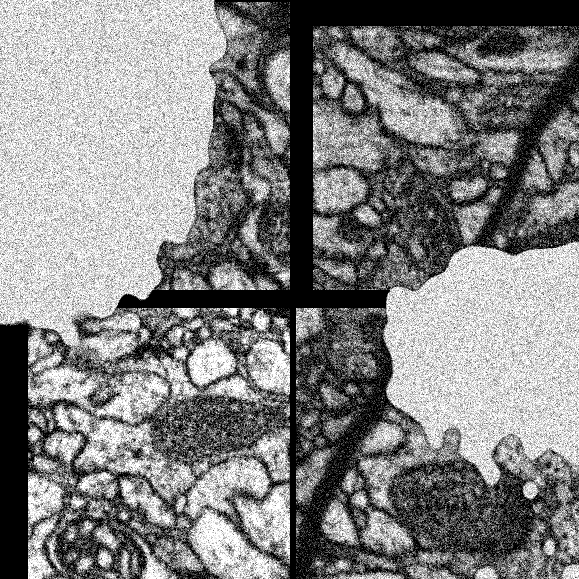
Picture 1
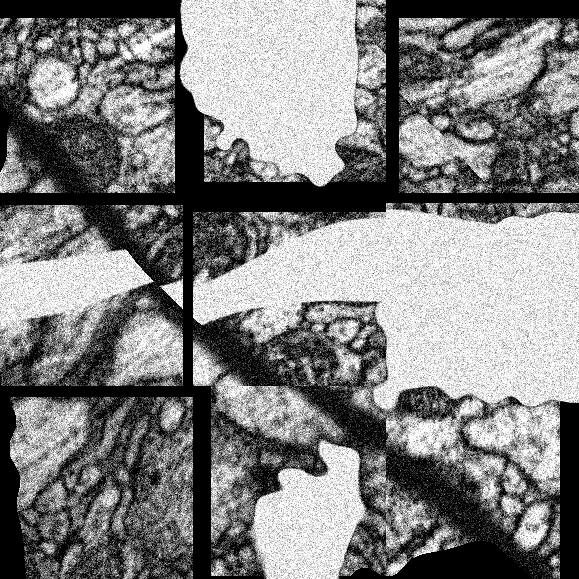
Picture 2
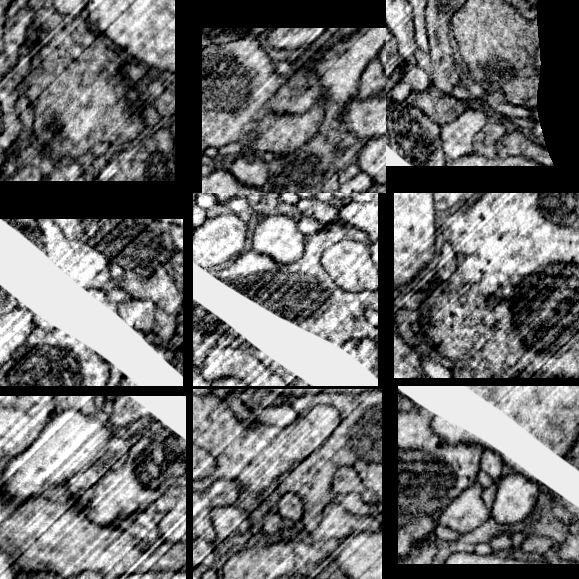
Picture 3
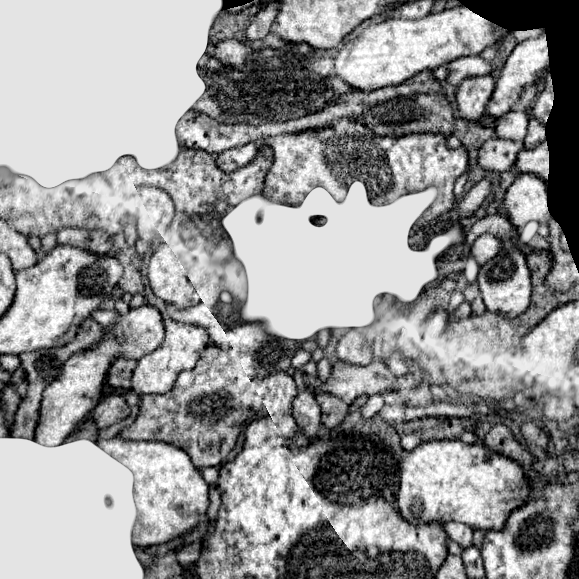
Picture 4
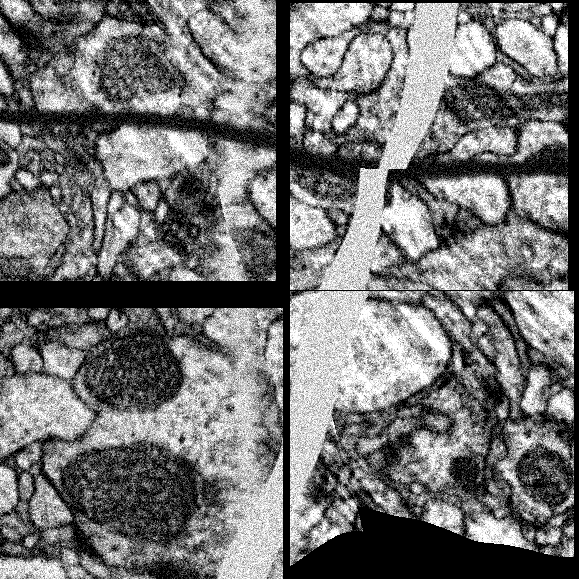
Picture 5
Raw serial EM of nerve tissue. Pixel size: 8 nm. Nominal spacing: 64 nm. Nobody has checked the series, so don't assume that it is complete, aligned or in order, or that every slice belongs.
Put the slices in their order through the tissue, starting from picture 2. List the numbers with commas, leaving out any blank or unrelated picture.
2, 1, 3, 5, 4

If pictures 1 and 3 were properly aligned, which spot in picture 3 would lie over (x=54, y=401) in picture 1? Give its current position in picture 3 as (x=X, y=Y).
(x=243, y=470)

